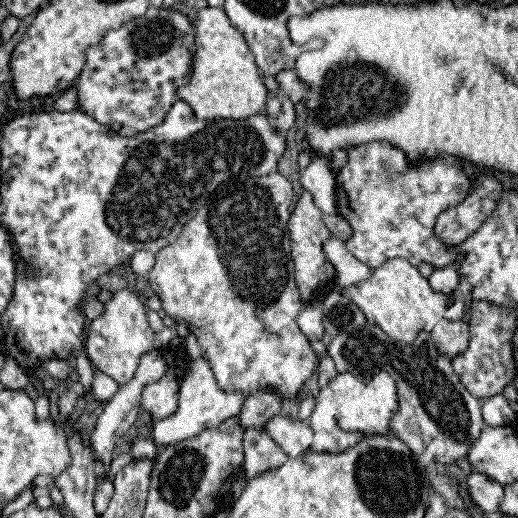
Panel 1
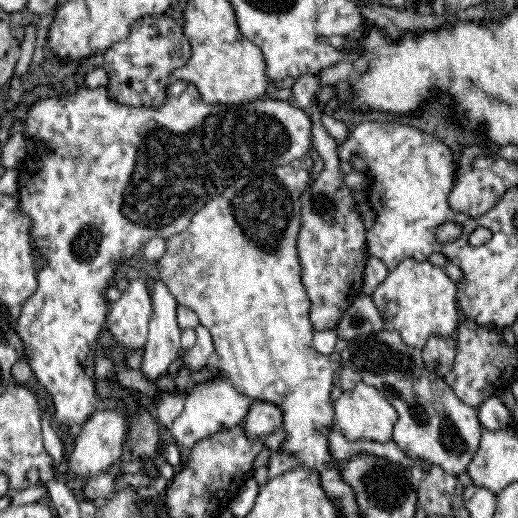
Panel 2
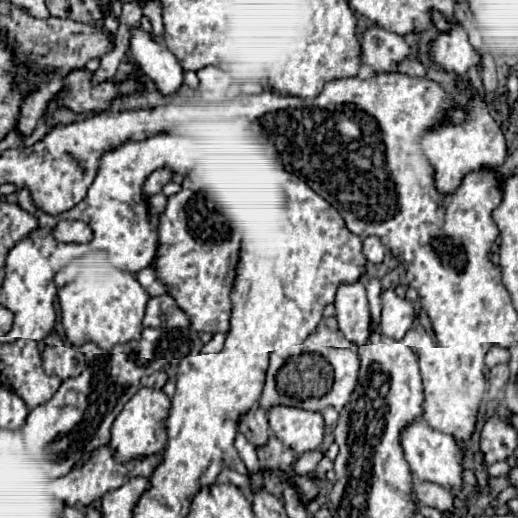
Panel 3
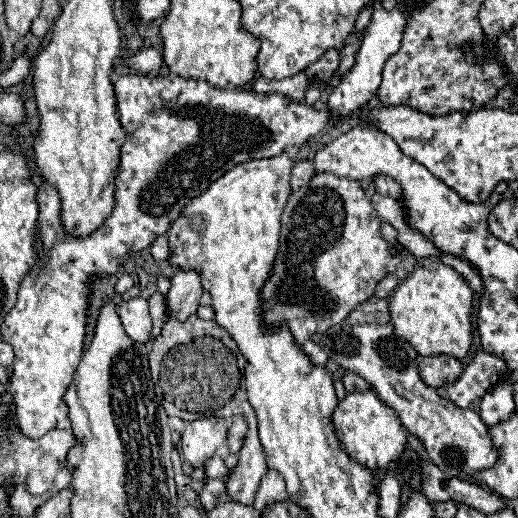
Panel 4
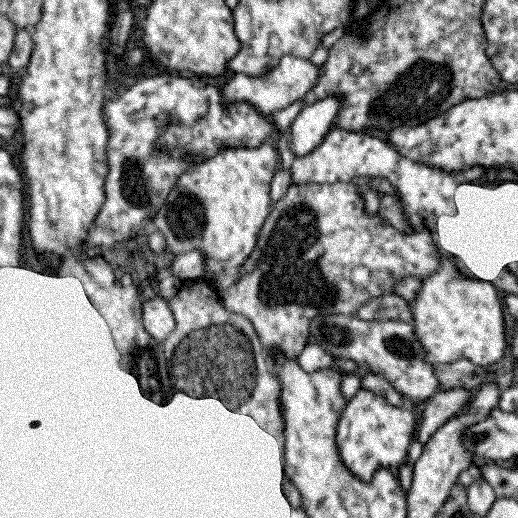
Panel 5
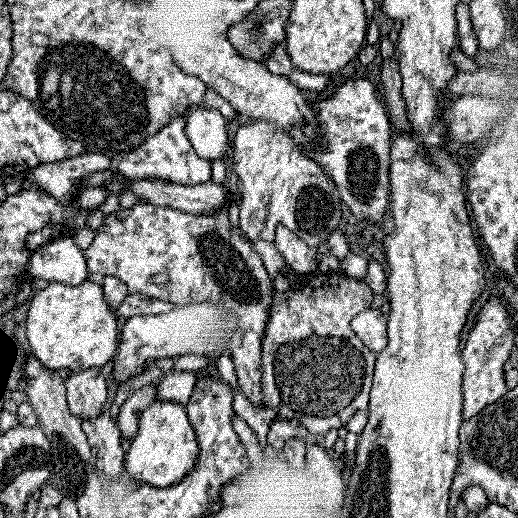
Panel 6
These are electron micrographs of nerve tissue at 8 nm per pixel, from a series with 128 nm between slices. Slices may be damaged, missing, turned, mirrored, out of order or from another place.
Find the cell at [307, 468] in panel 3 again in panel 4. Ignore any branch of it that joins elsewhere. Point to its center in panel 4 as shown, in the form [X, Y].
[216, 468]

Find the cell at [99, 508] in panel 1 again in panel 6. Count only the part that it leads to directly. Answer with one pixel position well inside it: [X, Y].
[475, 498]

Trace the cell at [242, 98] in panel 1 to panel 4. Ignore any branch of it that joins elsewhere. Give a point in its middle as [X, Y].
[202, 35]

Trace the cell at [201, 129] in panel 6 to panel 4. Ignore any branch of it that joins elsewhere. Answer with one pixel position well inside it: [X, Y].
[383, 38]

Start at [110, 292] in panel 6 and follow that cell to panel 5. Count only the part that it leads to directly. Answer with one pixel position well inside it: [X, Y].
[407, 289]

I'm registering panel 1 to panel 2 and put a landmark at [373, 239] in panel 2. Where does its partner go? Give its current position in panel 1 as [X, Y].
[352, 243]

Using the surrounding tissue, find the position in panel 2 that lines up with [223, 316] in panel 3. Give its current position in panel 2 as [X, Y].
[311, 322]

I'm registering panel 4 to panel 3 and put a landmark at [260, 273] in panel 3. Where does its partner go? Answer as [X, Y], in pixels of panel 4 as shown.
[270, 273]

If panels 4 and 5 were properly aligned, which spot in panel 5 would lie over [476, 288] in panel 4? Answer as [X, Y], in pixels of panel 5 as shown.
[497, 292]

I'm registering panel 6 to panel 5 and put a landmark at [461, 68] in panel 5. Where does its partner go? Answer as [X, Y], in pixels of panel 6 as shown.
[37, 70]

